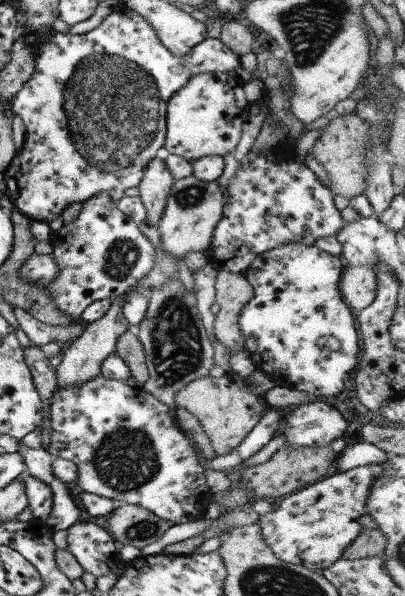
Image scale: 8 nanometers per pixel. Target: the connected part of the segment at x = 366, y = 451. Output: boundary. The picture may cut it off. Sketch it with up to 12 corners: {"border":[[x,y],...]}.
{"border":[[366,441],[349,443],[334,470],[385,462],[386,453]]}

